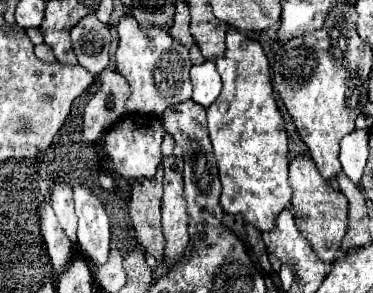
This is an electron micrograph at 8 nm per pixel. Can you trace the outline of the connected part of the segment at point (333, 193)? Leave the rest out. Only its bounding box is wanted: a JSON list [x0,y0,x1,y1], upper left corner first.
[290,156,348,264]

